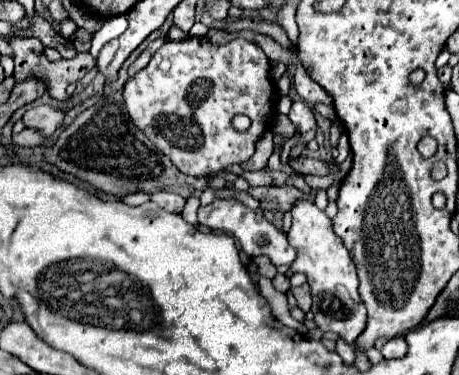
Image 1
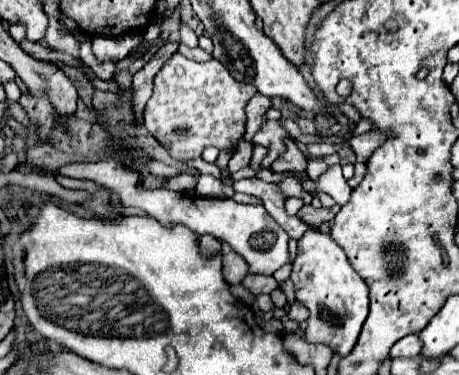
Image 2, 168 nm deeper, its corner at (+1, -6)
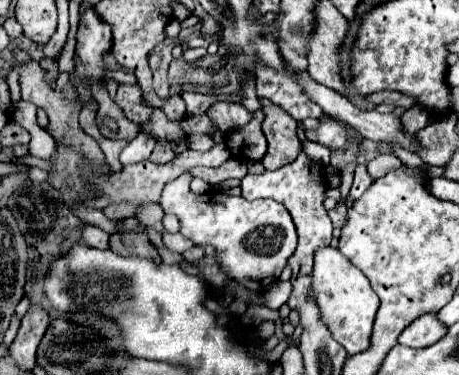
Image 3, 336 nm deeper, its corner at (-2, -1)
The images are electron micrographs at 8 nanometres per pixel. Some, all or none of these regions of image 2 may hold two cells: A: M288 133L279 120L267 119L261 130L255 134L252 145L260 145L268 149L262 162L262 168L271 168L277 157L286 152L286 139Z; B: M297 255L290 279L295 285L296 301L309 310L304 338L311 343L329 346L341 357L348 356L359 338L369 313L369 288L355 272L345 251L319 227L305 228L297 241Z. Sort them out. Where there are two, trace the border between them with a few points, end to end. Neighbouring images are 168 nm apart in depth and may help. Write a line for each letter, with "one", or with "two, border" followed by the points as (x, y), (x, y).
A: one
B: one

